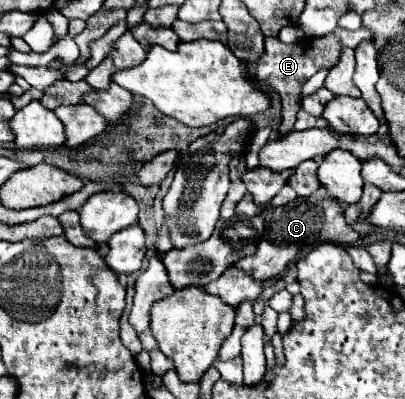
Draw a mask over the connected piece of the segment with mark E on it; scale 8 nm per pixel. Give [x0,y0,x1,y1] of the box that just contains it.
[257,27,375,135]

